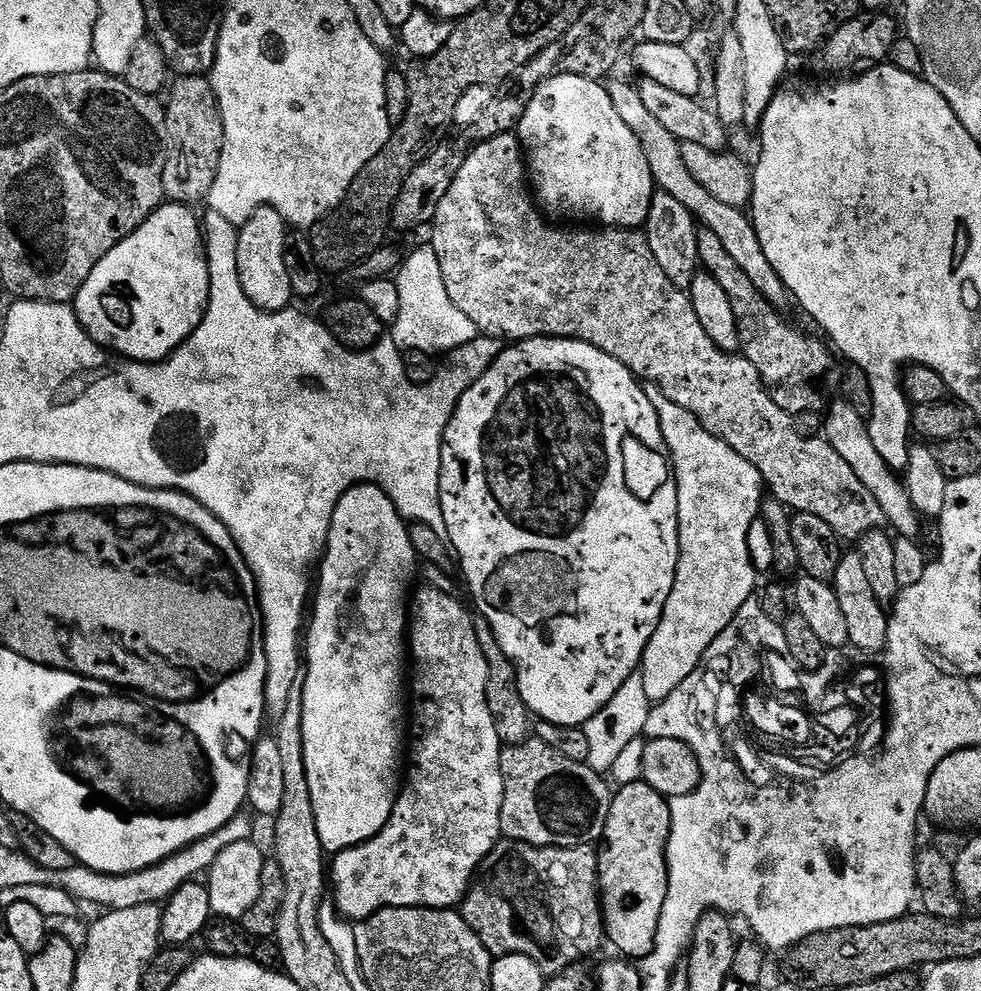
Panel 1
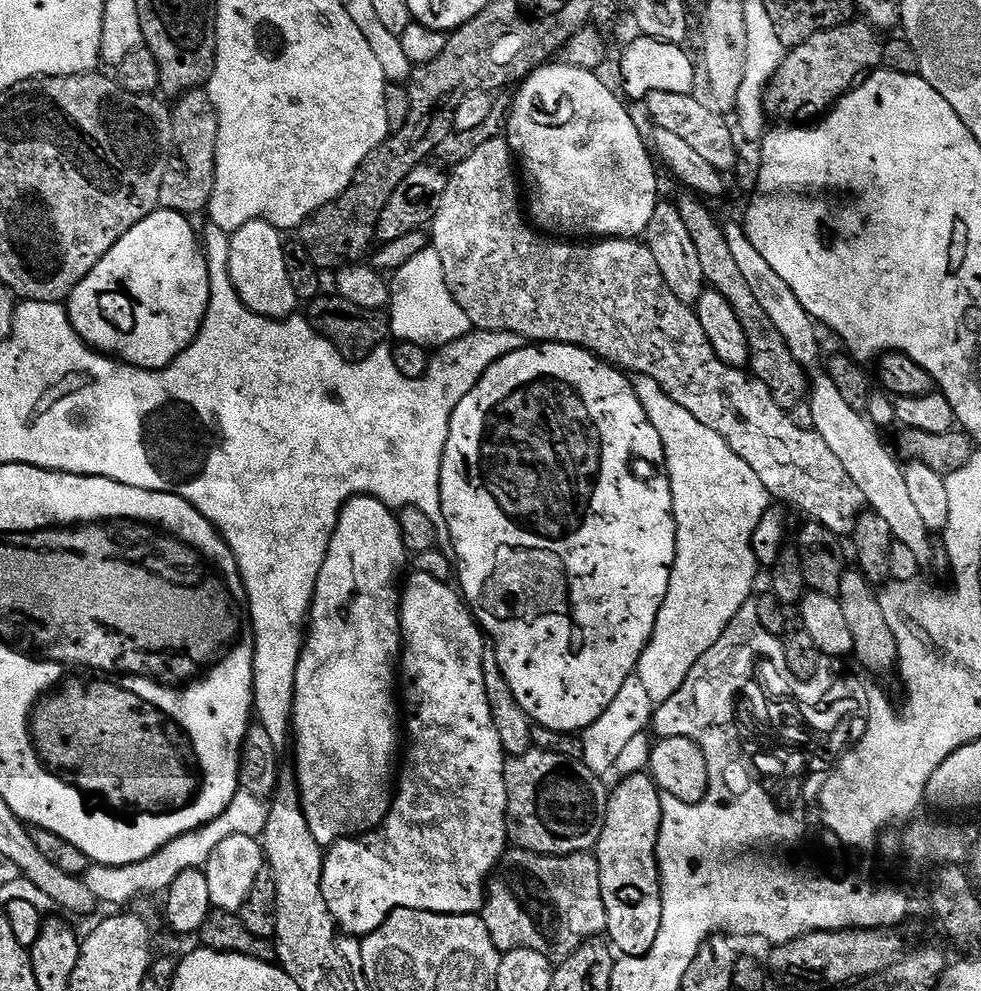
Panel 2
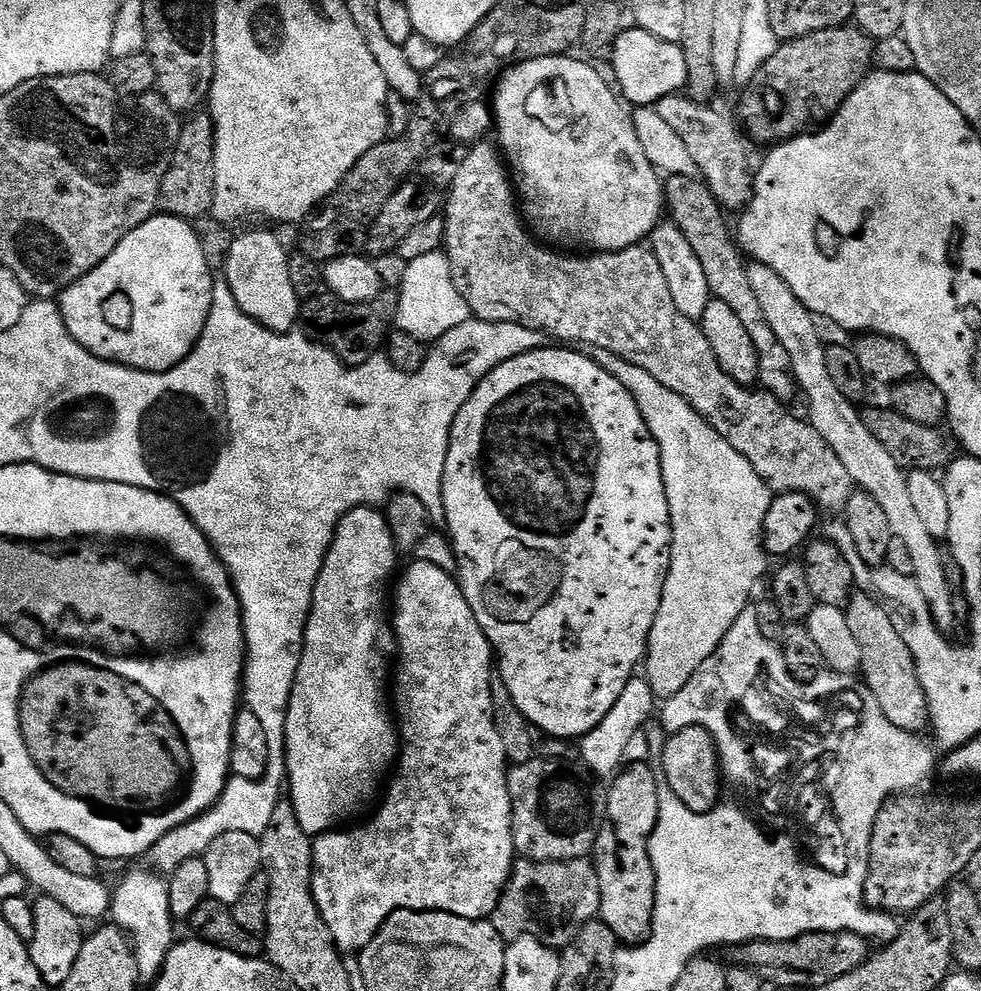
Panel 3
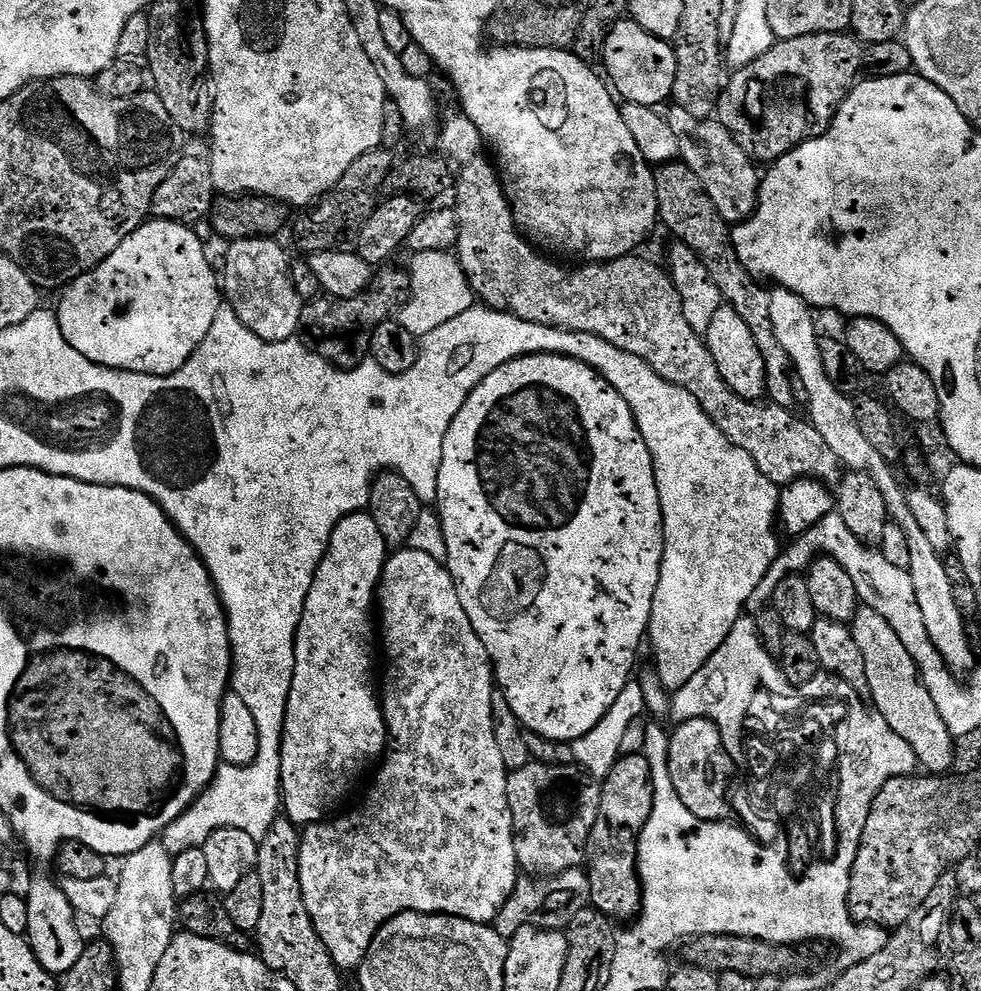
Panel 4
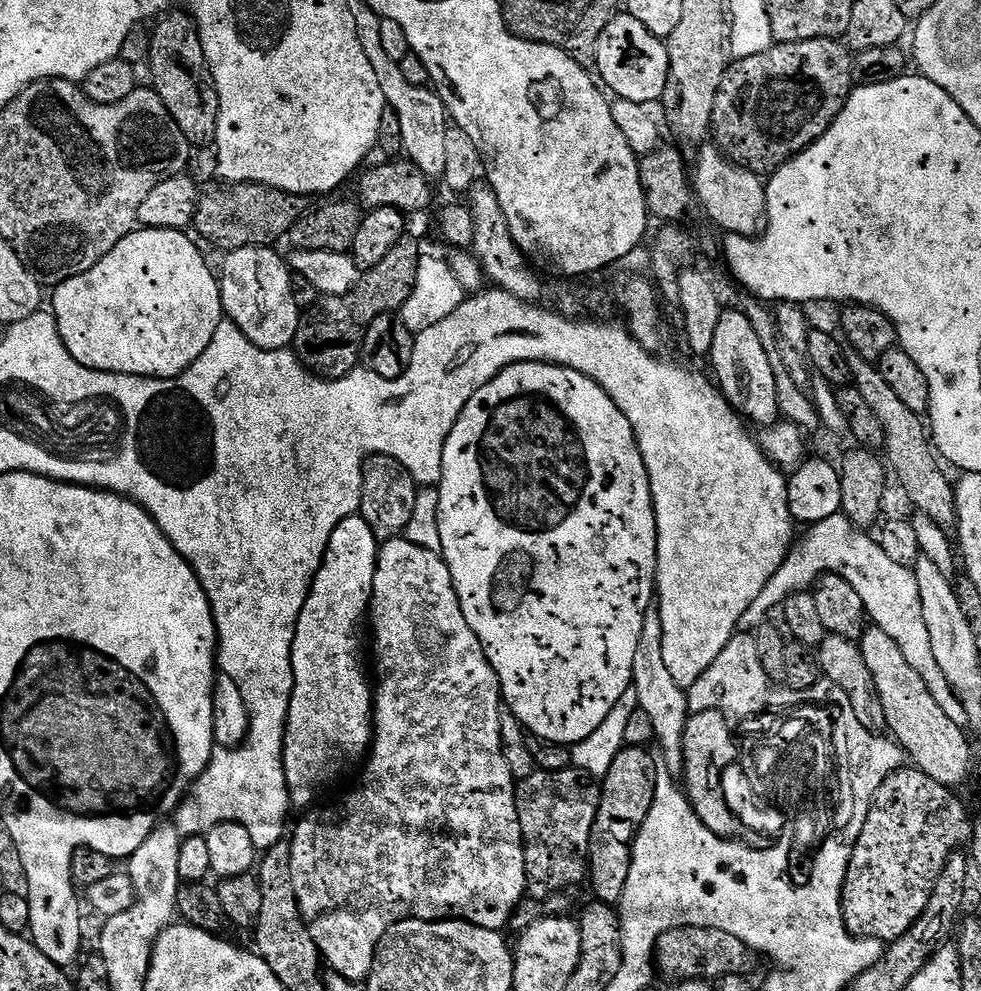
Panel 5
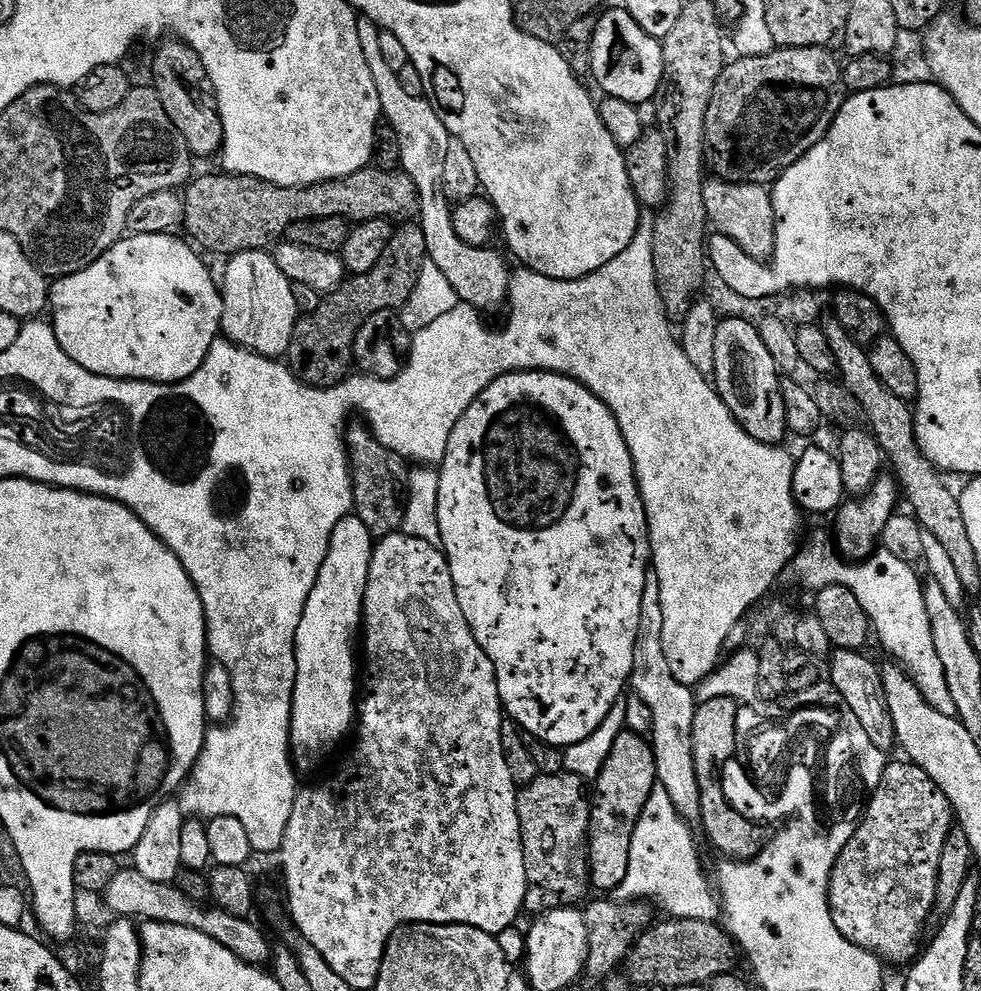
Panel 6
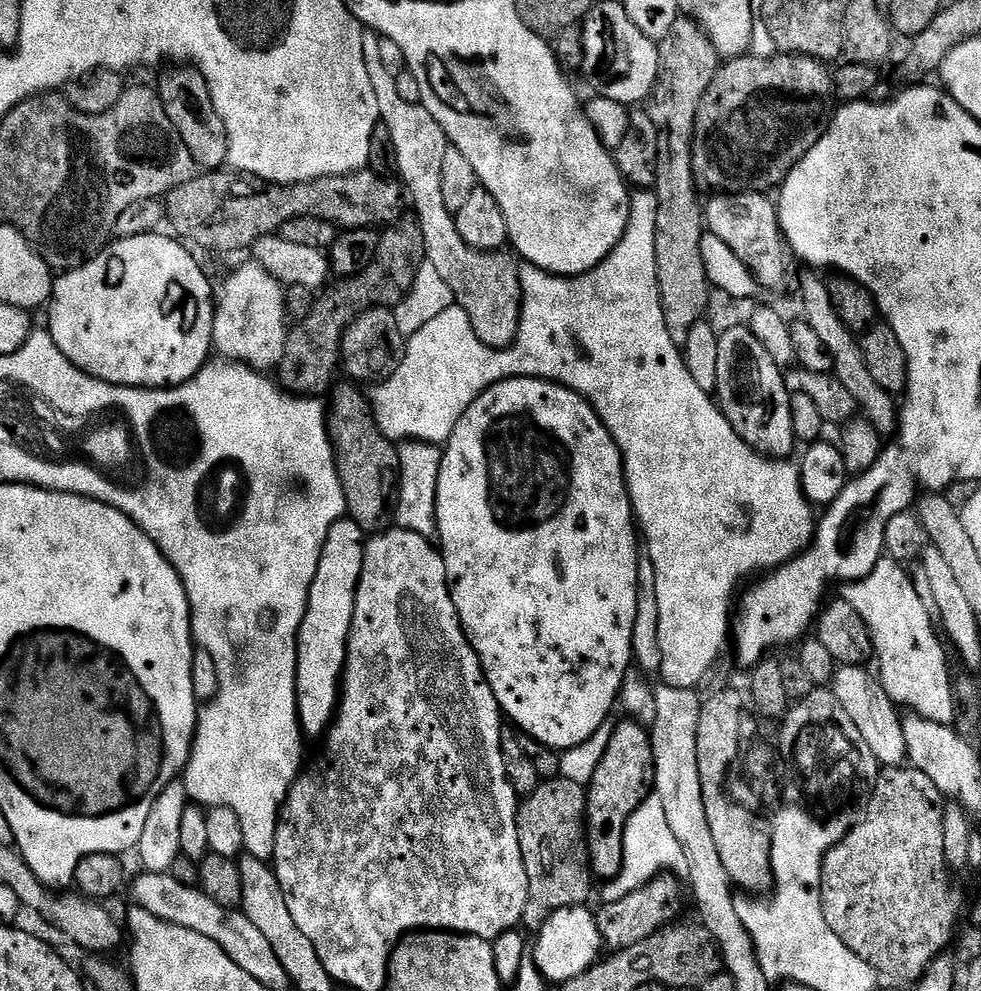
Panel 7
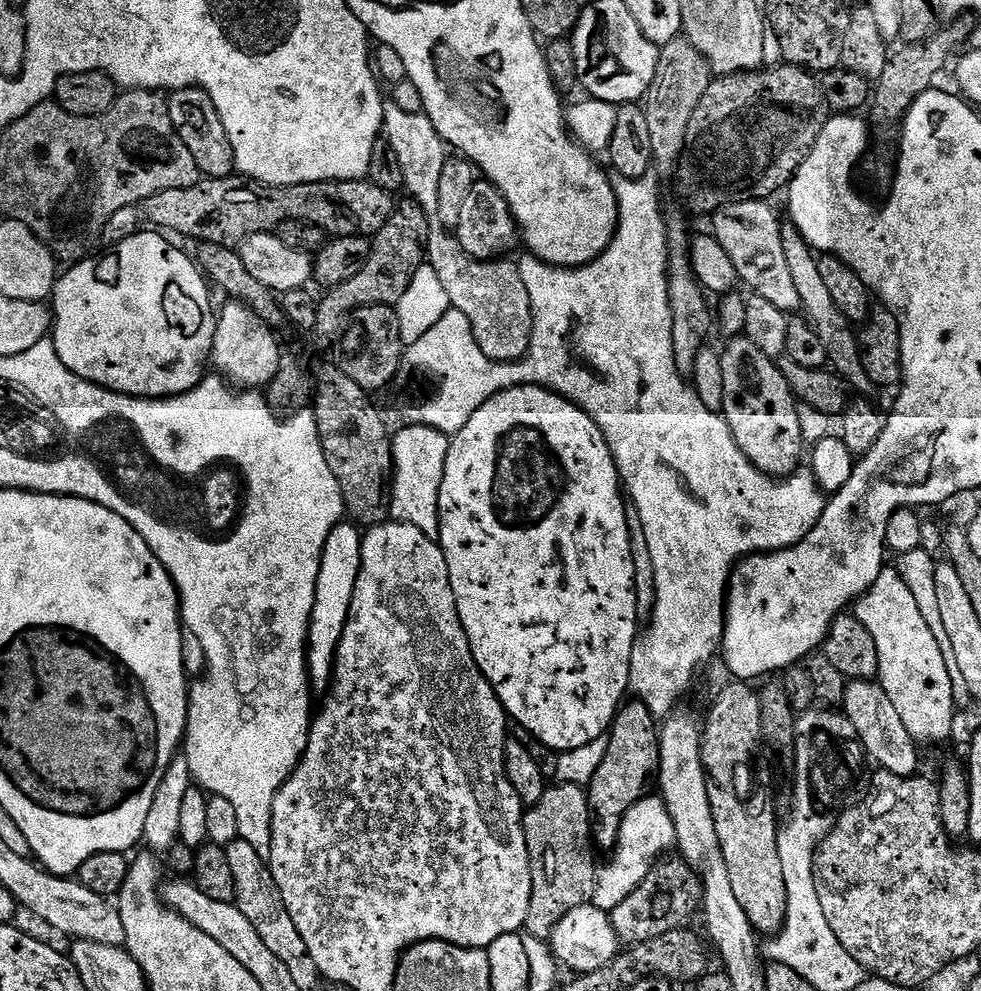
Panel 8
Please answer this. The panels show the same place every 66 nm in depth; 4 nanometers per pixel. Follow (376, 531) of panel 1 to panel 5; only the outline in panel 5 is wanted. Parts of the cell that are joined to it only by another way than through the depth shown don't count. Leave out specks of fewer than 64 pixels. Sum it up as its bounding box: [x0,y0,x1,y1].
[284,514,378,810]

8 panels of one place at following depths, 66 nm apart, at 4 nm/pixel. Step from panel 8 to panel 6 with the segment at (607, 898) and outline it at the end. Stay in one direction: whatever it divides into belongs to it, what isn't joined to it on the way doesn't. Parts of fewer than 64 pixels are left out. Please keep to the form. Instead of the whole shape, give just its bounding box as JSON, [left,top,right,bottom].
[615,783,718,921]

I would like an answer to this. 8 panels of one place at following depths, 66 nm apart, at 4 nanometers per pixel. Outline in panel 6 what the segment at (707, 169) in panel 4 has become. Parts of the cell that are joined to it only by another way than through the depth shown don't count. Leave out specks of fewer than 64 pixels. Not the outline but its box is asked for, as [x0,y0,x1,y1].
[704,178,776,261]

